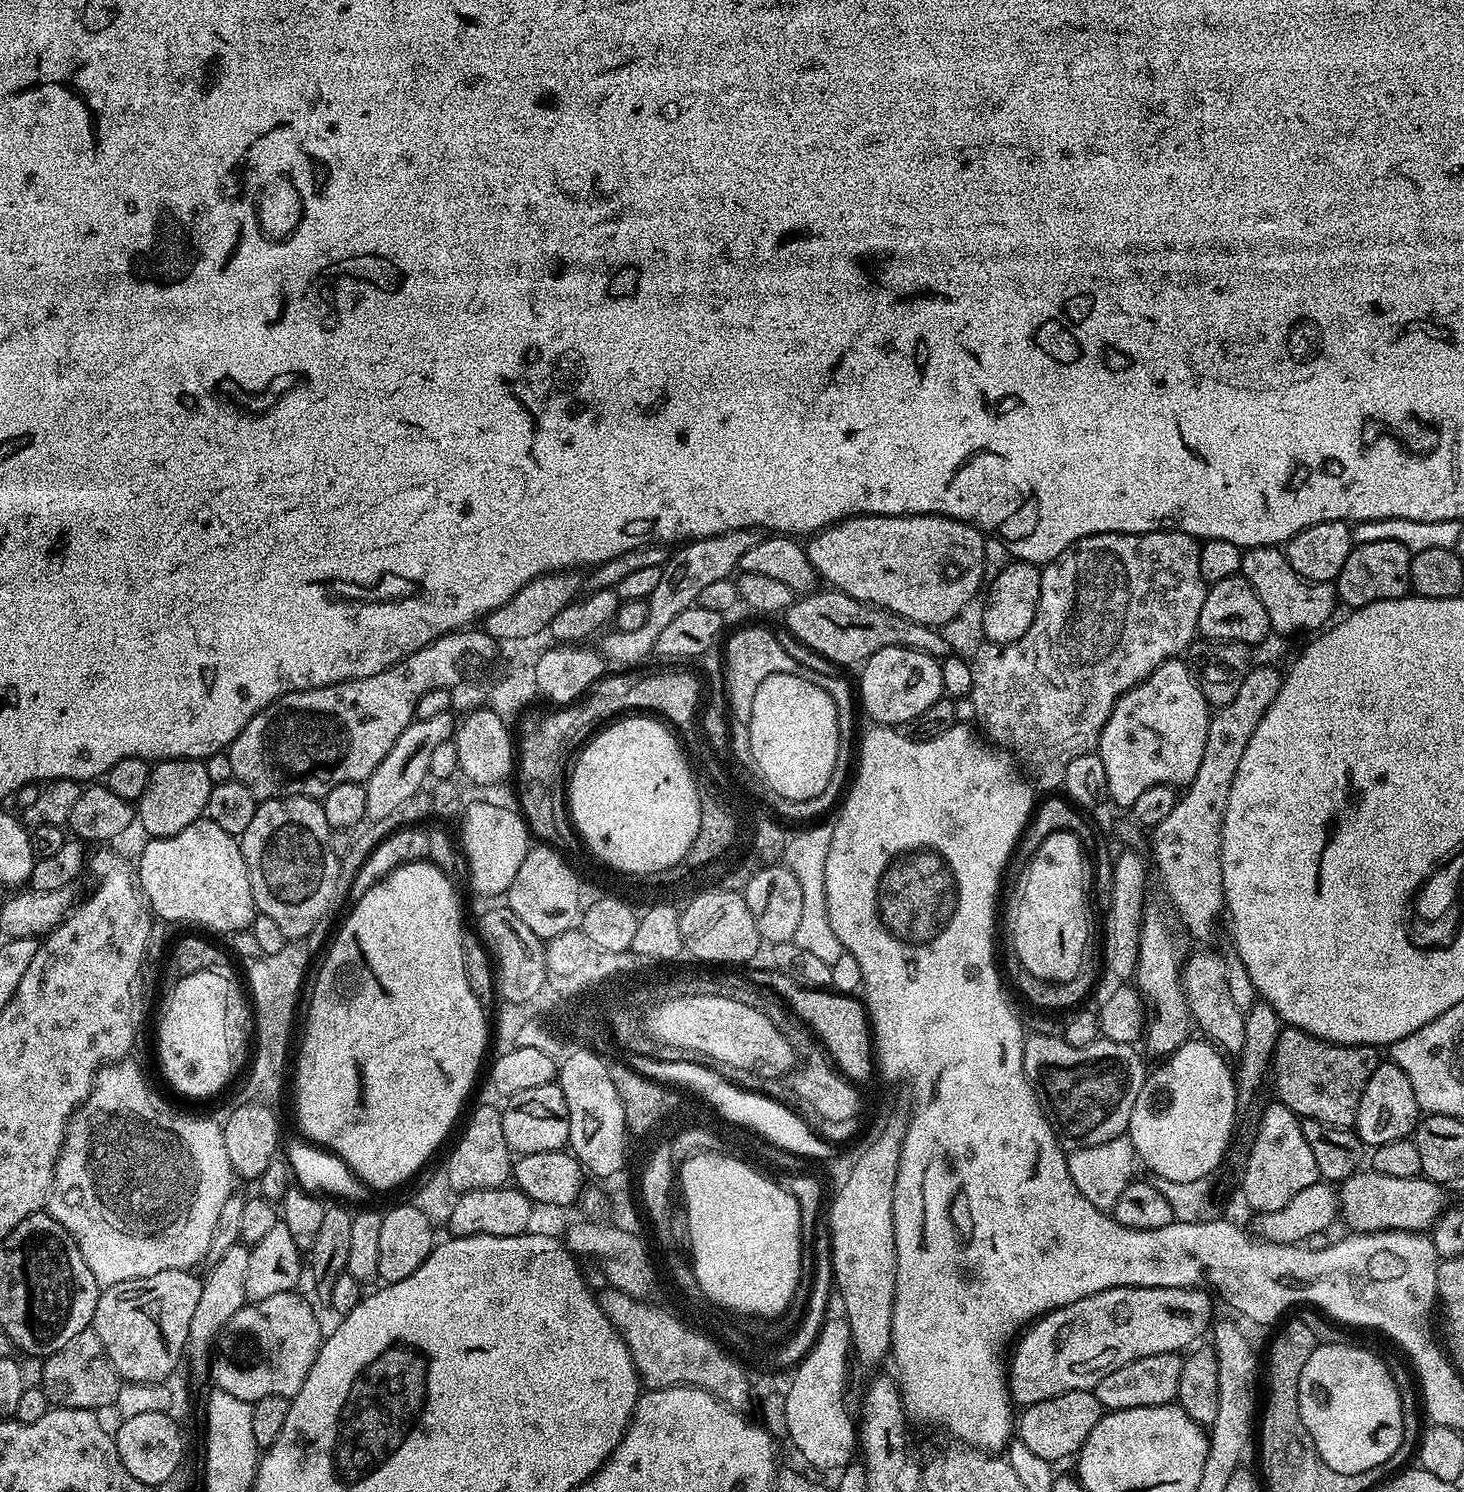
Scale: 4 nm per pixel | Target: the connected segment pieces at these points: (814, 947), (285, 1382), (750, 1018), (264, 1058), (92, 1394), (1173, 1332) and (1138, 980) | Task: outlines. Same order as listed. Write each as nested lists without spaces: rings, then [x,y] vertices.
[[[831,823],[816,824],[805,832],[796,832],[782,855],[783,863],[794,874],[794,878],[798,878],[798,886],[802,886],[802,918],[798,922],[794,943],[830,965],[836,962],[842,953],[834,930],[830,930],[830,918],[826,914],[826,854],[830,854],[831,837]]]
[[[295,1291],[279,1292],[270,1298],[253,1300],[226,1322],[214,1345],[214,1355],[210,1360],[210,1377],[215,1387],[226,1390],[226,1394],[234,1394],[234,1398],[242,1398],[247,1404],[270,1396],[296,1395],[302,1386],[306,1374],[310,1374],[310,1366],[314,1366],[316,1355],[320,1352],[322,1332],[320,1336],[320,1320],[316,1312]]]
[[[673,996],[651,1005],[647,1031],[661,1045],[702,1050],[717,1065],[741,1067],[763,1076],[784,1078],[797,1067],[792,1043],[756,1008],[724,996]]]
[[[288,942],[278,954],[263,954],[247,965],[248,988],[256,1003],[256,1057],[252,1073],[244,1084],[243,1099],[269,1106],[275,1105],[284,1088],[284,1063],[288,1060],[288,1035],[292,1032],[292,1015],[296,1012],[296,995],[304,984],[308,952],[300,942]]]
[[[90,1326],[82,1330],[82,1334],[74,1334],[62,1350],[54,1350],[49,1356],[43,1357],[44,1381],[43,1387],[53,1397],[56,1396],[61,1405],[69,1408],[100,1408],[111,1409],[118,1398],[122,1378],[110,1362],[106,1350],[102,1346],[102,1338]]]
[[[1111,1288],[1046,1312],[1019,1333],[1016,1349],[1013,1352],[1011,1349],[1007,1357],[1008,1391],[1017,1405],[1027,1406],[1058,1394],[1095,1389],[1106,1374],[1114,1374],[1118,1366],[1126,1366],[1143,1356],[1183,1353],[1183,1348],[1191,1349],[1197,1343],[1195,1340],[1209,1331],[1214,1320],[1211,1299],[1207,1291],[1199,1288]]]
[[[1149,907],[1144,913],[1144,921],[1140,927],[1140,945],[1138,946],[1138,966],[1134,977],[1134,987],[1140,993],[1150,1019],[1146,1024],[1146,1031],[1143,1033],[1143,1043],[1148,1043],[1148,1048],[1156,1058],[1167,1058],[1173,1052],[1177,1052],[1190,1038],[1188,1031],[1193,1031],[1194,1025],[1191,1016],[1188,1015],[1188,1002],[1184,997],[1184,986],[1182,983],[1182,960],[1179,960],[1180,948],[1172,937],[1172,928],[1164,921],[1164,916],[1158,909]]]

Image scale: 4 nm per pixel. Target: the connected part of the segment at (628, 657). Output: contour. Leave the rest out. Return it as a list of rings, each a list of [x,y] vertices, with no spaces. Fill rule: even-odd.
[[[743,528],[710,538],[690,540],[683,546],[677,547],[669,555],[668,563],[662,568],[662,582],[658,582],[654,594],[650,594],[647,598],[646,622],[639,630],[605,631],[598,640],[600,655],[609,665],[620,664],[616,666],[624,670],[632,670],[640,666],[648,655],[651,657],[655,653],[662,629],[677,614],[682,614],[682,610],[693,607],[699,601],[702,590],[706,590],[706,586],[729,579],[733,575],[732,571],[735,573],[739,569],[742,557],[751,548],[758,546],[758,542],[762,542],[765,535],[763,528]]]

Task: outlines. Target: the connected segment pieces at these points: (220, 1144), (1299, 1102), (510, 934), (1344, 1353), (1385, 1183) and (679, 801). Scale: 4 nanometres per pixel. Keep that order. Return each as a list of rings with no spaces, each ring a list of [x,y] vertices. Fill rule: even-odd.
[[[125,1058],[113,1062],[96,1073],[96,1080],[92,1084],[90,1094],[84,1103],[77,1108],[76,1113],[68,1122],[68,1129],[64,1131],[64,1141],[60,1147],[60,1156],[56,1159],[56,1173],[52,1179],[52,1190],[48,1194],[46,1211],[74,1238],[78,1250],[86,1256],[86,1266],[90,1266],[90,1274],[94,1274],[96,1283],[101,1289],[114,1286],[123,1280],[146,1278],[150,1274],[158,1274],[162,1270],[195,1269],[196,1263],[207,1257],[210,1242],[214,1238],[214,1226],[218,1226],[218,1214],[222,1214],[222,1202],[233,1195],[232,1180],[234,1173],[230,1166],[230,1158],[226,1154],[226,1138],[224,1129],[219,1123],[207,1120],[204,1116],[183,1116],[175,1112],[154,1089],[148,1085],[146,1077],[140,1073],[136,1064]]]
[[[1281,1027],[1270,1069],[1271,1077],[1276,1078],[1279,1103],[1285,1104],[1295,1116],[1352,1128],[1358,1102],[1362,1102],[1362,1090],[1366,1090],[1370,1074],[1382,1063],[1382,1056],[1376,1052],[1379,1051],[1370,1044],[1331,1044],[1306,1034],[1301,1028]]]
[[[507,906],[492,908],[480,920],[480,936],[488,947],[490,955],[496,959],[496,988],[500,991],[501,1001],[509,1005],[527,1005],[535,1001],[540,991],[545,991],[547,978],[544,961],[545,941],[518,918]]]
[[[1341,1342],[1338,1344],[1317,1343],[1316,1349],[1306,1361],[1304,1376],[1298,1378],[1298,1406],[1314,1446],[1338,1474],[1362,1474],[1383,1469],[1383,1464],[1400,1451],[1402,1442],[1402,1402],[1398,1386],[1392,1377],[1392,1368],[1384,1365],[1368,1348],[1359,1348],[1356,1344]]]
[[[1371,1170],[1356,1172],[1338,1188],[1339,1215],[1349,1224],[1353,1233],[1358,1232],[1422,1232],[1427,1233],[1446,1208],[1445,1189],[1432,1180],[1390,1178]]]
[[[629,716],[627,718],[617,719],[609,723],[607,727],[596,733],[589,740],[588,745],[583,748],[579,756],[576,757],[576,763],[573,764],[568,781],[568,802],[570,809],[570,820],[575,828],[583,828],[585,836],[591,841],[592,847],[596,848],[602,856],[611,860],[612,864],[621,866],[621,868],[645,869],[663,868],[664,865],[670,864],[680,856],[684,849],[688,847],[689,841],[692,840],[693,832],[696,832],[697,823],[697,805],[696,794],[692,789],[692,782],[688,779],[688,772],[684,764],[689,757],[686,752],[680,749],[680,744],[676,740],[671,728],[666,724],[660,724],[657,720],[651,720],[645,716]]]

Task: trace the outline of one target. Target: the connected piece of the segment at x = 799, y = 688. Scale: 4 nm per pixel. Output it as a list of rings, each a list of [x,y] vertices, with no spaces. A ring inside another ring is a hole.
[[[770,674],[770,678],[758,686],[758,694],[754,694],[749,734],[750,750],[762,778],[783,800],[818,798],[818,794],[826,790],[838,758],[838,718],[834,698],[830,698],[822,686],[813,686],[806,682],[806,678],[798,678],[794,674]]]

